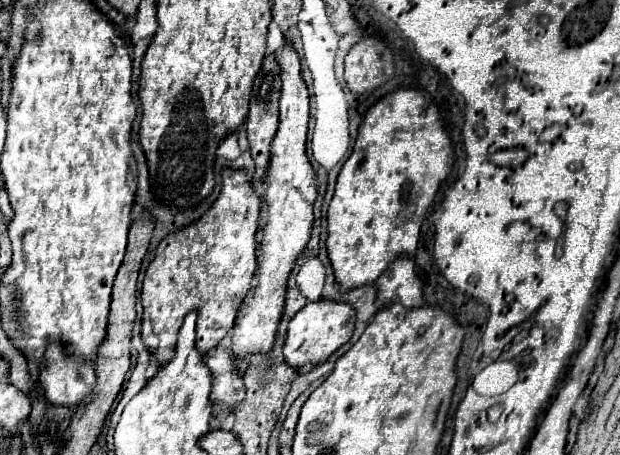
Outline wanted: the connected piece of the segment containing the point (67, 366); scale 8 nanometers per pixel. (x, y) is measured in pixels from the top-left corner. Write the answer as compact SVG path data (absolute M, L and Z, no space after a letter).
M50 343L46 349L46 367L40 371L40 385L50 405L76 409L92 395L96 385L94 367L66 357L62 353L62 343Z

